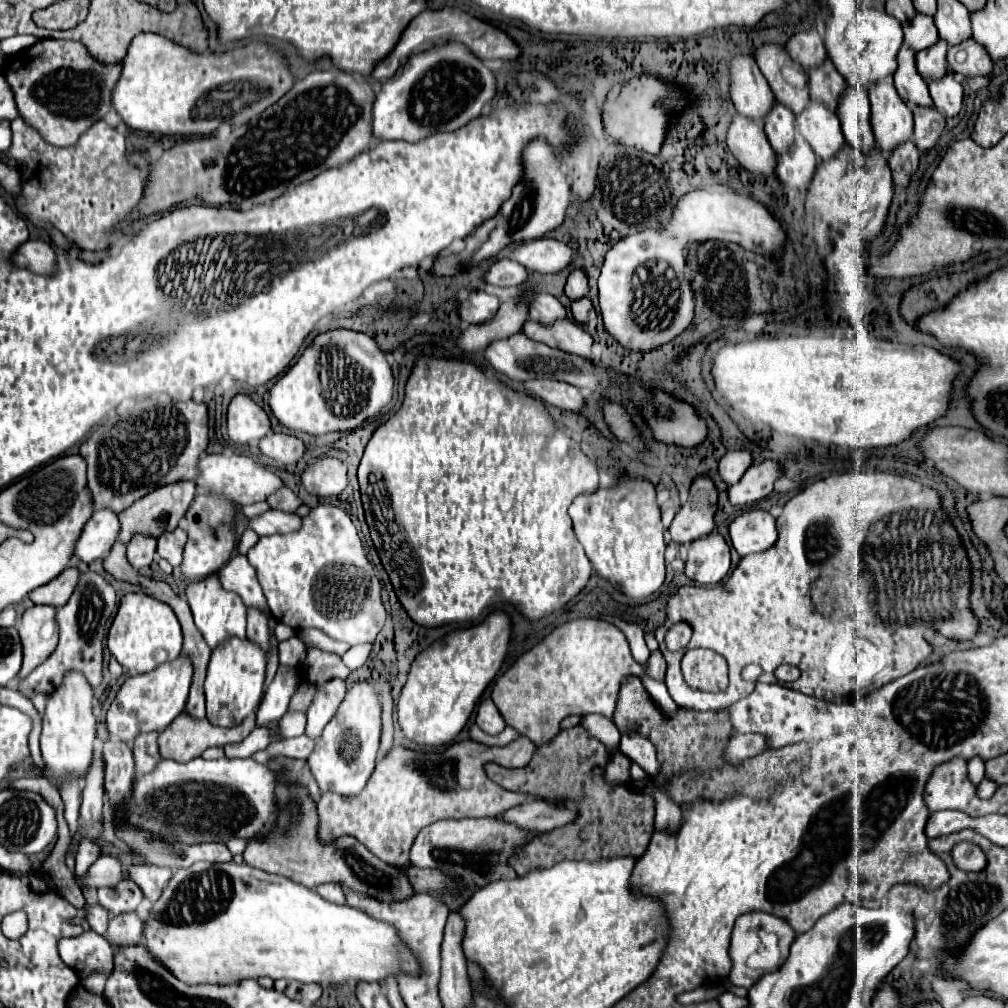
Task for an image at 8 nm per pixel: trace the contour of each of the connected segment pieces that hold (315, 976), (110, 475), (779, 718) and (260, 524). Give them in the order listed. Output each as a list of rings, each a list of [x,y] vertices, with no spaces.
[[[195,862],[189,868],[175,870],[171,880],[163,888],[161,898],[157,902],[153,902],[153,906],[149,910],[149,918],[147,918],[145,928],[143,928],[143,936],[145,936],[145,948],[151,952],[151,956],[185,984],[205,984],[205,982],[209,982],[209,984],[237,984],[241,980],[261,978],[261,976],[269,976],[273,980],[285,978],[285,980],[317,982],[317,984],[343,984],[349,978],[355,980],[355,982],[359,982],[359,980],[383,982],[387,976],[397,976],[399,972],[415,974],[419,970],[417,960],[413,960],[411,952],[399,940],[399,936],[397,936],[395,928],[391,928],[391,924],[383,924],[383,922],[379,922],[379,920],[367,916],[365,912],[359,912],[357,908],[351,908],[347,904],[339,906],[339,904],[327,902],[315,890],[309,890],[309,888],[305,888],[301,884],[295,884],[293,880],[287,880],[285,876],[267,874],[263,870],[255,870],[255,868],[247,866],[247,864],[235,864],[235,862],[225,862],[225,864]]]
[[[159,394],[151,398],[143,398],[133,402],[133,406],[115,410],[103,424],[99,424],[93,434],[79,446],[79,454],[87,460],[87,480],[89,490],[93,494],[95,510],[111,508],[113,512],[121,512],[129,508],[135,500],[153,492],[159,486],[179,482],[179,480],[195,480],[199,474],[197,462],[199,456],[209,446],[209,410],[207,404],[185,400],[175,402],[169,394]]]
[[[757,684],[751,696],[731,706],[731,724],[733,724],[733,734],[761,732],[769,736],[769,748],[783,748],[787,744],[795,744],[801,740],[827,738],[831,736],[833,728],[841,728],[841,730],[849,728],[851,722],[847,718],[845,706],[843,706],[843,712],[839,714],[841,718],[835,718],[835,714],[831,714],[829,702],[801,694],[783,684]]]
[[[269,510],[257,518],[251,518],[251,528],[259,536],[289,534],[301,528],[301,518],[297,514],[287,514],[281,510]]]

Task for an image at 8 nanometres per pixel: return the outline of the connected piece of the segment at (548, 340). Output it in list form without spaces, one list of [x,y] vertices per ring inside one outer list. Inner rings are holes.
[[[527,320],[521,328],[521,332],[525,336],[529,336],[535,342],[543,342],[551,348],[559,348],[559,350],[567,350],[579,356],[589,356],[593,360],[591,354],[591,346],[593,346],[593,338],[573,320],[555,320],[553,324],[539,324],[533,320]]]

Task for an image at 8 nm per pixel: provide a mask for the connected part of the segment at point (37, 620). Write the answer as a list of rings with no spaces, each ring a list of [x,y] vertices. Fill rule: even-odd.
[[[31,606],[25,610],[19,624],[19,636],[23,644],[23,668],[17,680],[23,680],[55,650],[59,636],[59,628],[55,624],[55,608]]]

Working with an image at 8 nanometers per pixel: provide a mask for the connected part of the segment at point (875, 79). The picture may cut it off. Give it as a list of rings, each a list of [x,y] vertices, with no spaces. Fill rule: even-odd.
[[[857,10],[849,18],[829,16],[827,18],[827,32],[825,32],[825,46],[827,54],[833,60],[835,68],[849,86],[863,90],[865,94],[879,82],[893,78],[897,70],[897,52],[903,44],[903,30],[897,20],[891,20],[885,12],[879,10]],[[859,44],[869,44],[865,52],[859,52]]]

